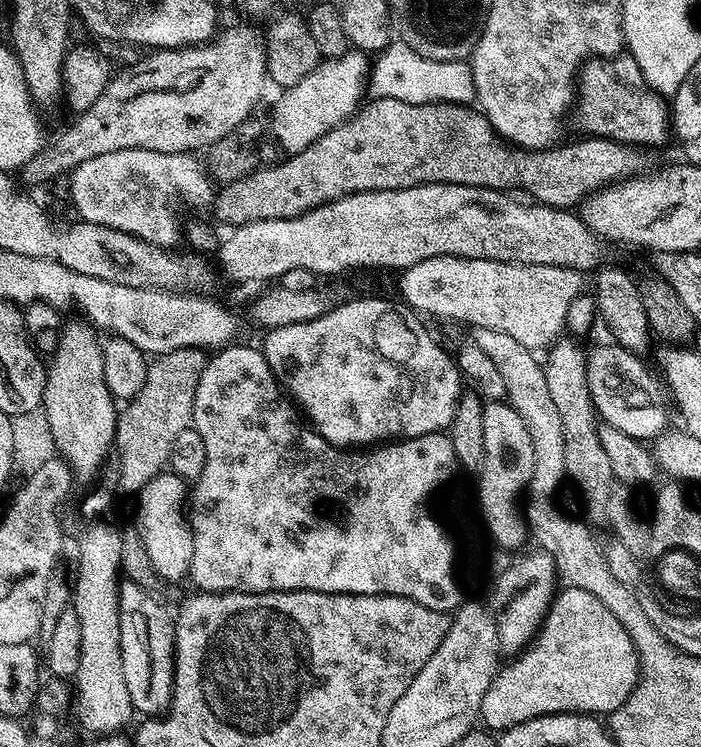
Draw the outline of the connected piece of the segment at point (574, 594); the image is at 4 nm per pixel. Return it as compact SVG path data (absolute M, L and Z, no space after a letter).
M567 586L561 587L552 597L552 603L536 635L532 637L532 643L523 649L522 654L509 660L512 661L497 671L490 690L486 690L486 698L482 698L479 719L482 724L484 720L483 727L488 730L513 728L539 716L559 712L611 714L618 710L618 706L622 706L622 702L626 702L640 679L640 657L622 622L618 622L618 618L614 618L614 614L606 610L598 598L594 598L594 594Z

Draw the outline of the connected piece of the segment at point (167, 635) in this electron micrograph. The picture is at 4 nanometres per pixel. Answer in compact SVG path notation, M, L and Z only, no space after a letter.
M124 582L120 585L120 601L118 602L118 610L120 611L120 625L122 626L122 675L126 678L126 691L130 694L130 702L133 709L141 717L144 718L156 718L161 714L167 712L168 703L172 701L172 687L174 686L174 670L176 669L176 653L174 651L176 647L176 626L174 623L173 613L167 612L158 601L155 600L153 593L147 588L142 588L137 584Z

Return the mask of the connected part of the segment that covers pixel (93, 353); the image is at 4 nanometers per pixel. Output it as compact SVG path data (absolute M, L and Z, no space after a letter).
M76 318L73 324L65 323L60 330L60 341L56 347L55 352L51 353L50 359L47 361L46 367L48 369L48 377L46 378L46 386L44 387L44 402L42 411L45 416L45 422L48 424L48 430L53 436L55 444L55 451L59 453L62 459L68 463L72 470L72 475L77 481L88 480L100 467L104 464L104 459L109 459L110 453L113 451L116 443L116 417L118 415L118 404L107 388L105 375L103 374L103 346L101 337L98 335L97 329L93 328L91 324L85 322L83 319Z

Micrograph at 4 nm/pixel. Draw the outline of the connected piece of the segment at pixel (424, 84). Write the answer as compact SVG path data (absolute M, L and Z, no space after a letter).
M401 40L391 41L375 57L369 71L368 92L373 99L390 97L410 105L454 103L468 106L476 98L472 67L467 61L428 59Z

